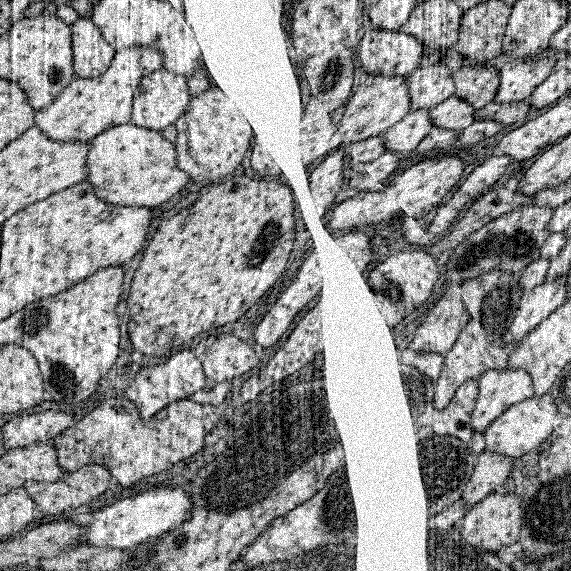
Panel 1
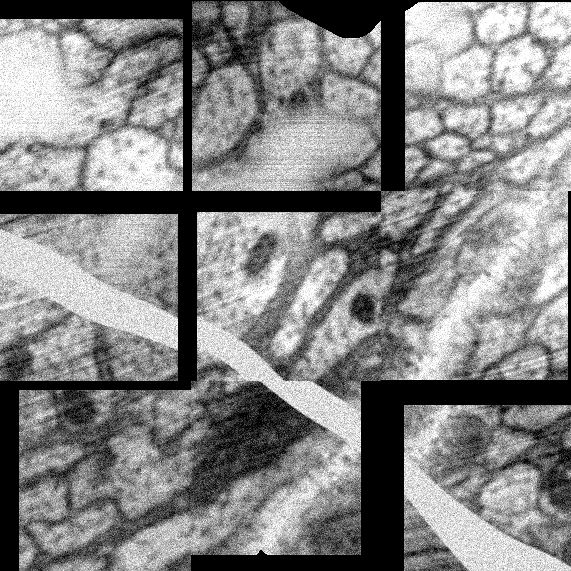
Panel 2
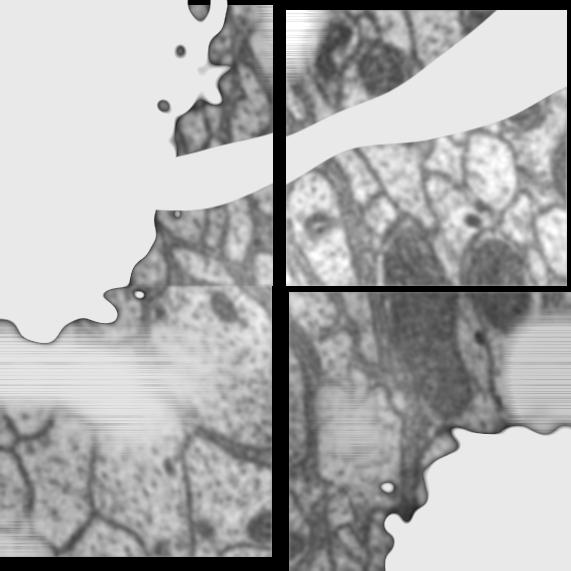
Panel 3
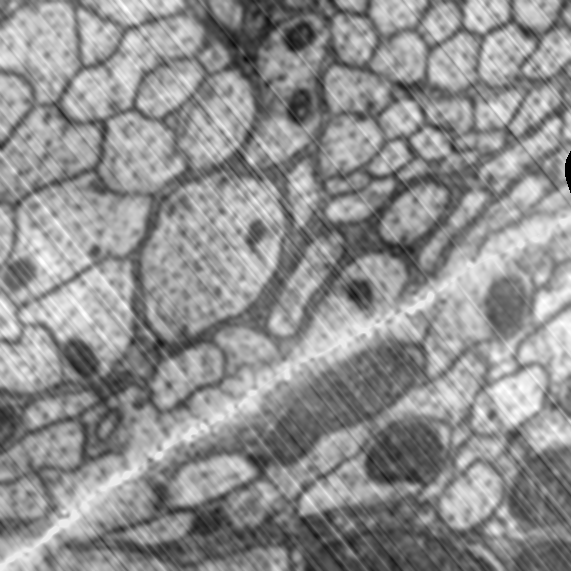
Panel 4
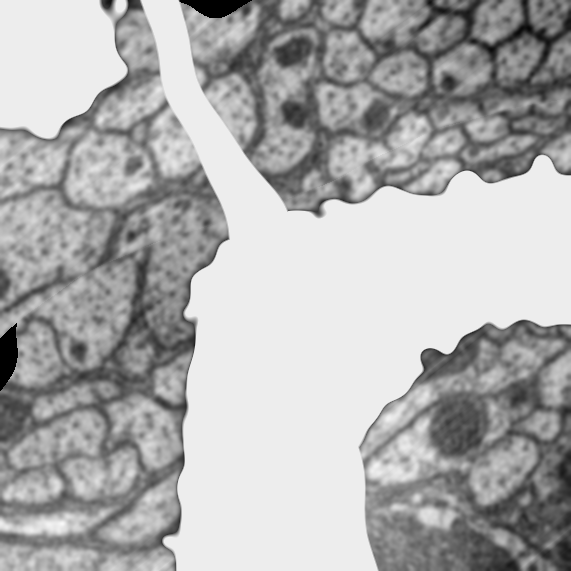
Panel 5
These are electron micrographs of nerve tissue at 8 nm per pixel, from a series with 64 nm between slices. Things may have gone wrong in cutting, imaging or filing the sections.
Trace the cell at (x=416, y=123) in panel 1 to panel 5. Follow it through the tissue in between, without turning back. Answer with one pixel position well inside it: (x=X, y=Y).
(x=447, y=144)

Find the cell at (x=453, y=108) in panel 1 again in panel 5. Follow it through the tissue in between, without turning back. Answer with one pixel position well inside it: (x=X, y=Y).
(x=487, y=128)

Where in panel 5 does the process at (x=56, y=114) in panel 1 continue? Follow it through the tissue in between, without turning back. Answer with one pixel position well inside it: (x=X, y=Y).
(x=135, y=41)

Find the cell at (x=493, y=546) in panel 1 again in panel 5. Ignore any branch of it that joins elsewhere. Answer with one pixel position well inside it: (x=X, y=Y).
(x=500, y=474)

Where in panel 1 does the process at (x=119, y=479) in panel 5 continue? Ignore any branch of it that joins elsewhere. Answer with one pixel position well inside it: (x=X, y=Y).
(x=76, y=488)

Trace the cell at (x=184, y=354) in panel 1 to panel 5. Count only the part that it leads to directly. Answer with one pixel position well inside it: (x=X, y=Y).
(x=177, y=383)

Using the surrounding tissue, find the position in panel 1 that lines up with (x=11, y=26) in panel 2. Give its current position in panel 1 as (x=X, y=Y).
(x=25, y=12)

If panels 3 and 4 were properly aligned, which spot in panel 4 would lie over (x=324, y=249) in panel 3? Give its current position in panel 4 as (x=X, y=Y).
(x=339, y=307)

